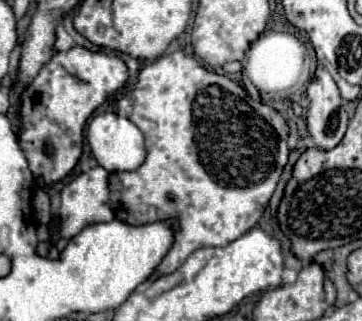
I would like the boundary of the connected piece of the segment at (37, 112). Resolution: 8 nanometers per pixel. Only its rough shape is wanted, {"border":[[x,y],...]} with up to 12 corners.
{"border":[[55,53],[21,95],[19,145],[55,183],[125,85],[117,55]]}

